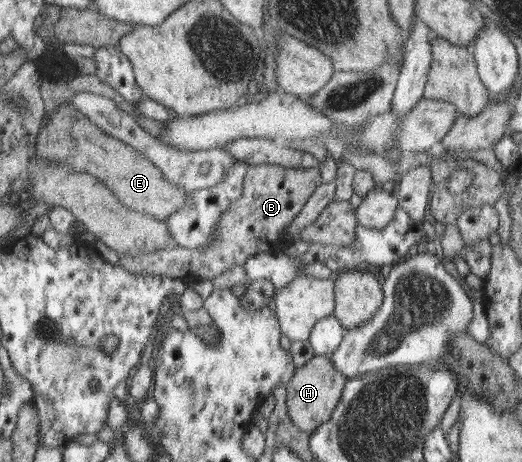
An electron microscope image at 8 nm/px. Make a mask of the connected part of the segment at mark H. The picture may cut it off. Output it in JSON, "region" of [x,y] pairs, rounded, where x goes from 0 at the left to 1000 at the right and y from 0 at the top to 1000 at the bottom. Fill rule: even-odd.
{"region":[[[600,771],[580,792],[567,794],[559,823],[548,831],[554,898],[561,916],[590,937],[600,935],[613,918],[623,918],[655,861],[655,844],[665,827],[669,823],[640,794],[630,771]]]}

